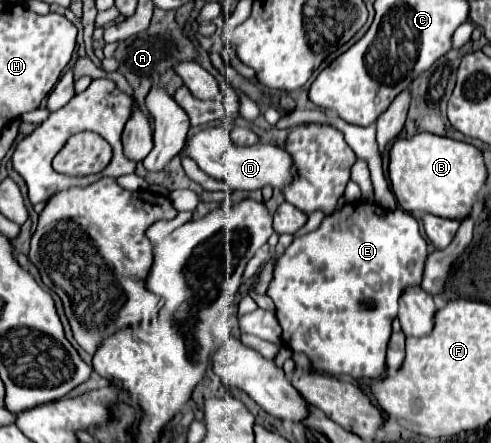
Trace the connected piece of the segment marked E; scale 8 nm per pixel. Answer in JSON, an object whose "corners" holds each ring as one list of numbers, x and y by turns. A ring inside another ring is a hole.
{"corners":[[351,202,351,204,343,204,339,210,335,210,331,216,325,216,321,226,301,238,295,238,291,242,291,246,285,250,285,254,277,260,275,266,275,276,269,284,269,298,275,302,275,312,277,312,277,320,283,328,283,344,291,350,291,352,301,352,309,358,311,362,311,370,321,372,321,374,329,374,329,376,339,376,339,374,347,374,355,380,377,380,383,376,385,368,387,368,387,344,391,338,391,324,397,318,397,310,399,310,399,298,401,294,409,288,409,286,421,286,423,280,423,270,425,270,425,260,429,256,429,246,425,242,425,238,419,232,419,224,417,220,397,208,397,210,387,210,379,204,369,204,369,202]]}

